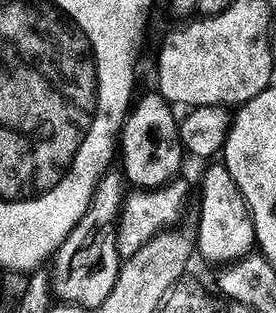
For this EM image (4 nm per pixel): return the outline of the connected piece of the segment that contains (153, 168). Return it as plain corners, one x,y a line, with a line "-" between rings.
150,91
136,98
126,116
119,134
119,163
124,179
130,186
141,191
159,189
168,185
181,173
183,148
178,129
179,117
174,106
165,101
160,93

